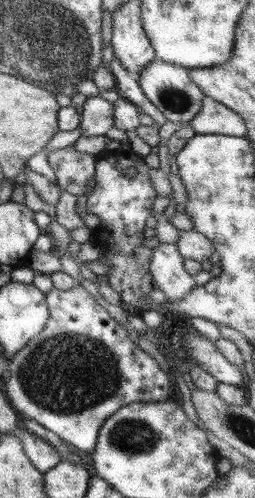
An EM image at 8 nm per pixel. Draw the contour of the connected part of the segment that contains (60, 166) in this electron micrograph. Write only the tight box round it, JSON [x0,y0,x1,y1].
[46,146,95,196]

